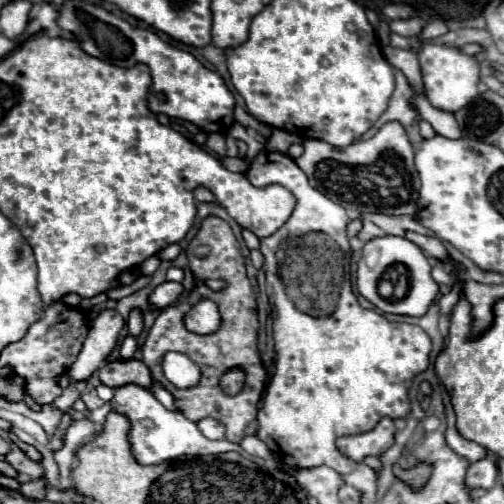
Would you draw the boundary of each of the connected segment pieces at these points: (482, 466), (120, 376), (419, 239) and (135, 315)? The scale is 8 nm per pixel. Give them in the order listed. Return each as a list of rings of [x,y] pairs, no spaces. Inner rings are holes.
[[[483,458],[483,460],[477,460],[469,466],[465,484],[469,488],[493,488],[495,478],[497,478],[495,462],[491,458]]]
[[[135,358],[107,362],[97,372],[97,376],[99,376],[101,384],[107,384],[111,388],[123,386],[123,384],[129,384],[129,382],[137,382],[137,384],[141,384],[145,388],[149,388],[149,384],[151,384],[149,368],[141,360],[135,360]]]
[[[407,232],[405,238],[411,240],[411,242],[415,242],[415,244],[417,244],[423,252],[427,252],[429,256],[439,258],[441,262],[447,262],[447,260],[449,260],[449,252],[447,252],[447,248],[443,246],[443,242],[441,242],[439,238],[435,238],[435,236],[425,236],[425,234],[417,234],[417,232]]]
[[[133,308],[131,314],[129,314],[129,320],[127,320],[127,326],[129,326],[129,332],[133,336],[139,336],[141,330],[143,330],[143,312],[139,308]]]

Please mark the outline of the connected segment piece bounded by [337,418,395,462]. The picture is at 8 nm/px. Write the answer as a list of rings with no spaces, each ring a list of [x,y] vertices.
[[[381,418],[381,422],[365,434],[343,436],[337,440],[337,448],[343,456],[361,462],[365,456],[379,456],[395,442],[395,424],[391,418]]]

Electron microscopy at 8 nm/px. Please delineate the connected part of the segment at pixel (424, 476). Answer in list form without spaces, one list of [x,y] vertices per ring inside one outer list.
[[[417,462],[413,468],[401,468],[397,466],[395,468],[395,476],[397,480],[401,480],[405,486],[409,486],[411,490],[421,490],[427,482],[432,473],[432,466],[429,464],[423,464],[423,462]]]

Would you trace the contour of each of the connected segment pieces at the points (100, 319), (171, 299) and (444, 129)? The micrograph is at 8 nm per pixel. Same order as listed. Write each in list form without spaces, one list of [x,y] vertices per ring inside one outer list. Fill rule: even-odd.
[[[103,310],[95,320],[91,320],[89,338],[85,340],[77,362],[67,372],[71,382],[87,382],[93,378],[115,348],[119,330],[123,326],[125,320],[117,310]]]
[[[163,282],[151,294],[151,304],[155,308],[165,308],[169,304],[175,304],[179,300],[181,292],[183,292],[183,284],[179,284],[179,282]]]
[[[421,92],[421,94],[415,94],[415,104],[417,104],[419,116],[421,116],[423,120],[427,120],[439,136],[445,136],[445,138],[461,138],[461,130],[459,130],[457,120],[455,120],[453,114],[435,108],[435,106],[427,100],[427,96],[425,96],[423,92]]]

